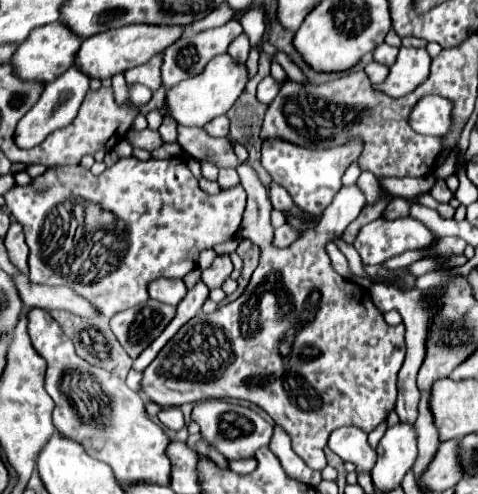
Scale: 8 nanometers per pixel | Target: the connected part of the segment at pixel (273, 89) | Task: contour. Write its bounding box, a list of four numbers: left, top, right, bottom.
[256,77,284,105]

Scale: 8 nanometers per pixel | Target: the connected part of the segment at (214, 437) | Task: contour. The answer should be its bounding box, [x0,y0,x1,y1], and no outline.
[192,399,272,459]

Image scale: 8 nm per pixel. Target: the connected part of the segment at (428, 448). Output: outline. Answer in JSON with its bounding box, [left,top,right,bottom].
[412,391,440,471]

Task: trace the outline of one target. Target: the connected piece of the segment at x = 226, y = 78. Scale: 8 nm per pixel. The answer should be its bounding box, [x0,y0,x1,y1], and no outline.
[166,53,248,127]

